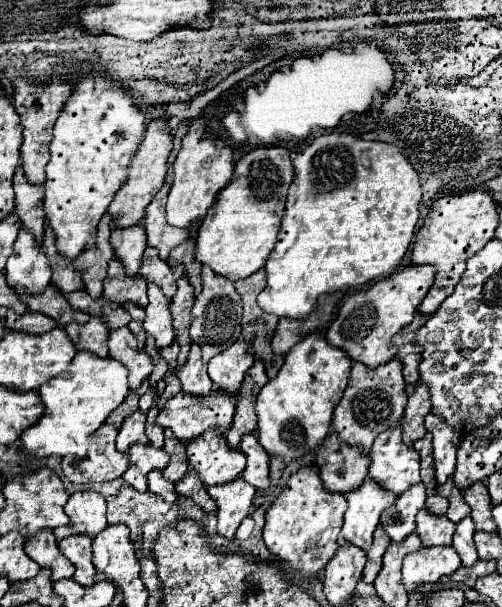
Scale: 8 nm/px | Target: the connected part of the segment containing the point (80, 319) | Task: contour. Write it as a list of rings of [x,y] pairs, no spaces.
[[[47,287],[41,295],[25,295],[21,301],[25,301],[25,305],[31,309],[31,311],[37,311],[37,313],[43,313],[47,317],[51,317],[53,321],[59,323],[59,327],[65,327],[69,323],[87,323],[89,321],[89,315],[87,313],[81,313],[81,311],[75,311],[67,299],[55,289],[55,287]]]

